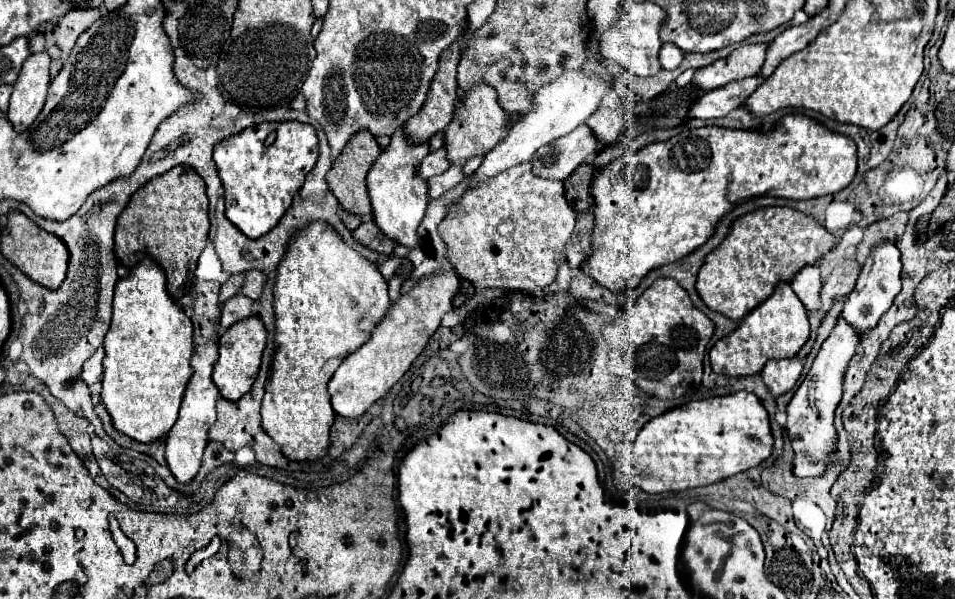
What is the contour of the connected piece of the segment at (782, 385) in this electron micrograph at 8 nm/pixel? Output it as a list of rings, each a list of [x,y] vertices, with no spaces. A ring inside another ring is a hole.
[[[793,357],[793,359],[767,363],[761,377],[763,377],[763,383],[769,387],[771,395],[779,397],[797,385],[801,371],[803,371],[803,365],[799,363],[797,357]]]

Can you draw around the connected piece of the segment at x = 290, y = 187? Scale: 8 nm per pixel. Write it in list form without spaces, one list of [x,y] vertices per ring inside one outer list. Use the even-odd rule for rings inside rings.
[[[299,121],[261,123],[217,143],[213,155],[225,187],[227,219],[249,239],[259,239],[269,233],[291,207],[291,201],[303,187],[307,173],[317,163],[319,143],[311,125]],[[269,133],[275,133],[275,143],[265,149],[263,141]]]

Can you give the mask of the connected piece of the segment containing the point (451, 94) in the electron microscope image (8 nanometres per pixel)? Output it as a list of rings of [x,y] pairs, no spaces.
[[[455,41],[443,55],[441,55],[441,65],[439,65],[439,71],[431,83],[431,89],[429,89],[429,95],[427,95],[427,103],[421,107],[421,111],[411,117],[405,125],[403,125],[403,133],[405,137],[413,143],[413,145],[419,145],[419,143],[427,143],[435,133],[443,131],[451,119],[453,119],[453,111],[455,111],[455,105],[457,105],[457,63],[459,63],[459,41]]]

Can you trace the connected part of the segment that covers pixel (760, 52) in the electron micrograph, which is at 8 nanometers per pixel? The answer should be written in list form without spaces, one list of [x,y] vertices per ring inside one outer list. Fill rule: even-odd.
[[[745,43],[745,45],[737,47],[727,59],[719,59],[719,61],[711,63],[709,67],[697,69],[691,83],[701,91],[713,91],[731,81],[737,81],[743,77],[753,77],[761,69],[761,65],[765,61],[765,53],[767,53],[765,43],[759,43],[759,45]]]

